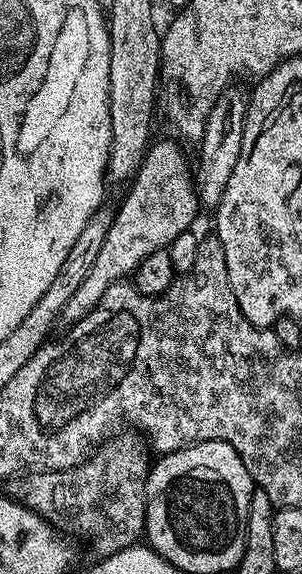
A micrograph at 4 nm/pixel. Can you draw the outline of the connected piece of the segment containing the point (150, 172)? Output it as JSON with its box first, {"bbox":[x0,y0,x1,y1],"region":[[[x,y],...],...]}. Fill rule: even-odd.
{"bbox":[59,141,201,328],"region":[[[178,141],[157,142],[144,154],[135,177],[130,179],[131,191],[124,196],[119,211],[114,211],[109,232],[105,232],[105,241],[101,243],[101,252],[97,252],[97,260],[93,260],[93,268],[89,268],[89,276],[81,280],[81,288],[69,296],[69,304],[65,304],[59,314],[59,322],[65,324],[64,327],[70,328],[89,316],[107,289],[134,275],[137,264],[141,264],[145,256],[166,250],[181,232],[192,229],[191,221],[195,213],[200,213],[201,207],[189,162],[187,166],[187,158]]]}

